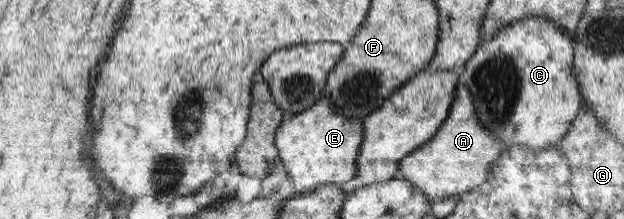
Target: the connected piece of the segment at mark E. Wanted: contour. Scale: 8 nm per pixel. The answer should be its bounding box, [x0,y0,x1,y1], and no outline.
[275,96,363,194]

